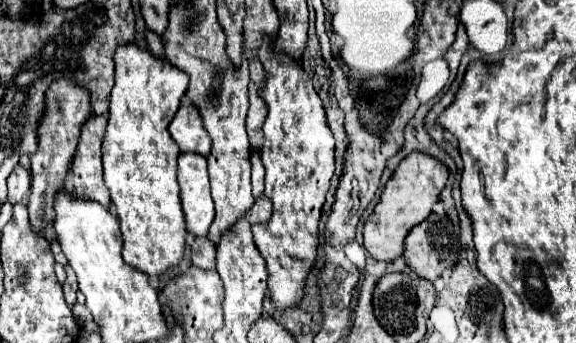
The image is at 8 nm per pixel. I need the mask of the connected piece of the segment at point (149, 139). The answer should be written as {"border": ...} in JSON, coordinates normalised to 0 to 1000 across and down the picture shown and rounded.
{"border":[[[236,131],[205,137],[201,178],[201,242],[191,277],[191,341],[177,423],[177,481],[181,481],[181,534],[191,557],[191,580],[201,603],[208,644],[215,726],[215,761],[247,790],[257,808],[278,808],[295,778],[306,778],[319,755],[323,726],[323,650],[319,615],[313,598],[313,545],[306,528],[306,464],[313,452],[309,423],[295,405],[292,364],[313,312],[313,289],[326,259],[323,213],[299,195],[285,172],[271,172],[260,149]]]}

